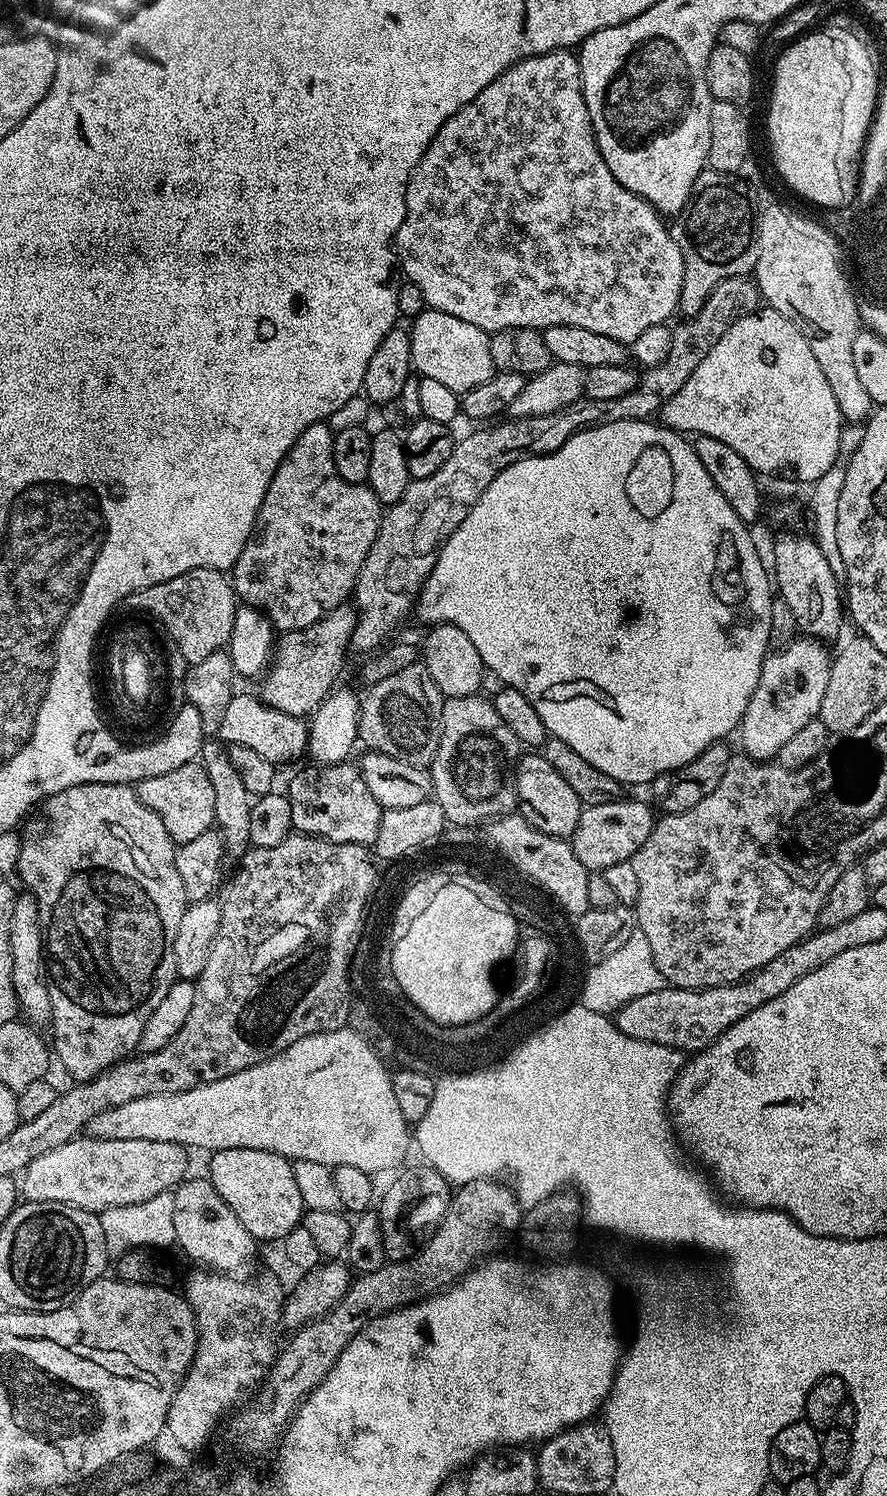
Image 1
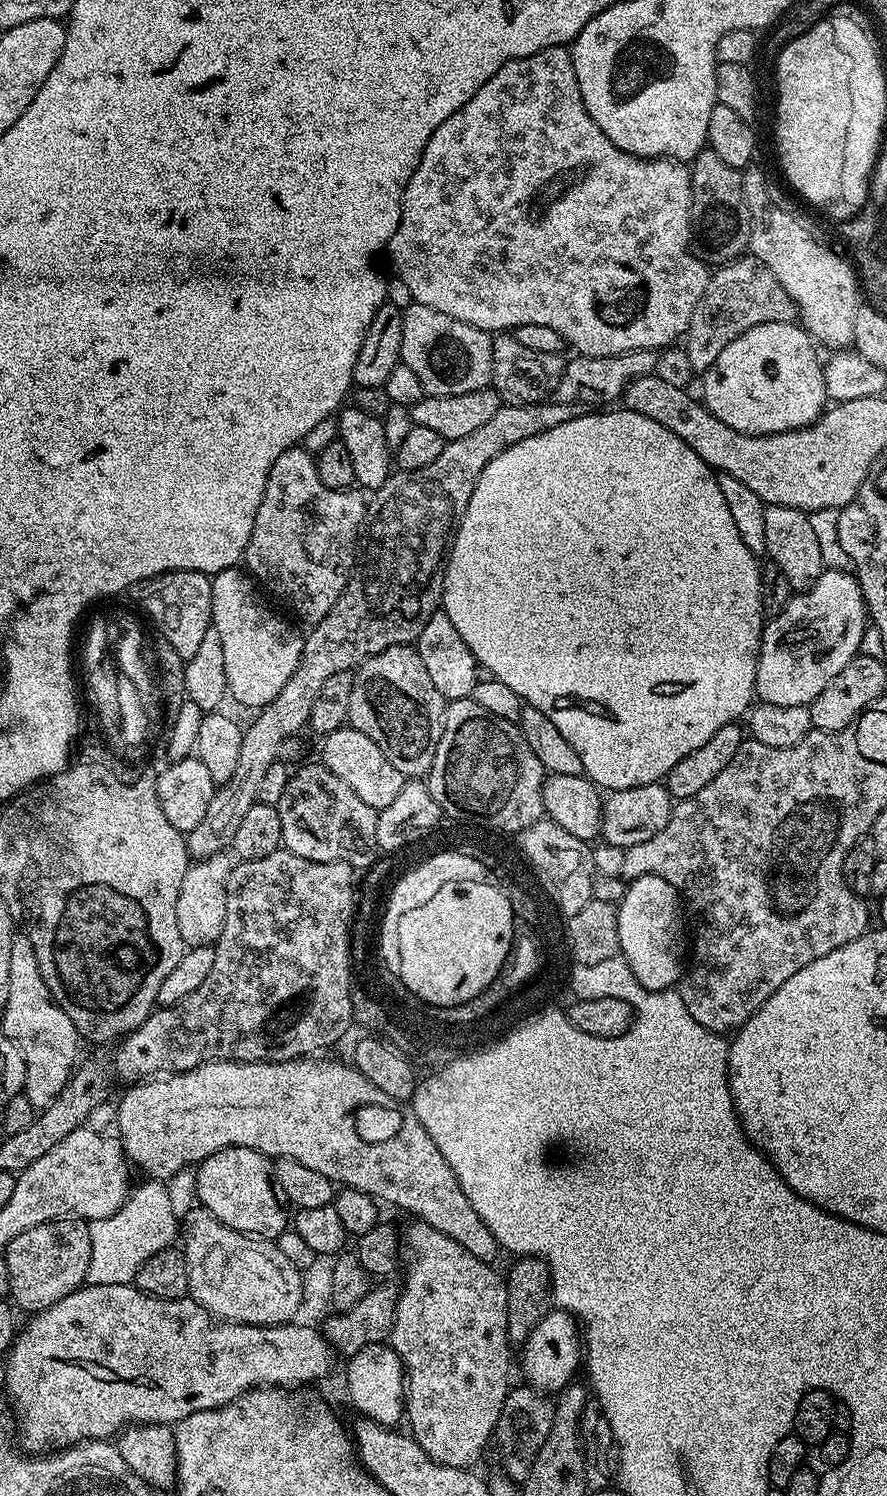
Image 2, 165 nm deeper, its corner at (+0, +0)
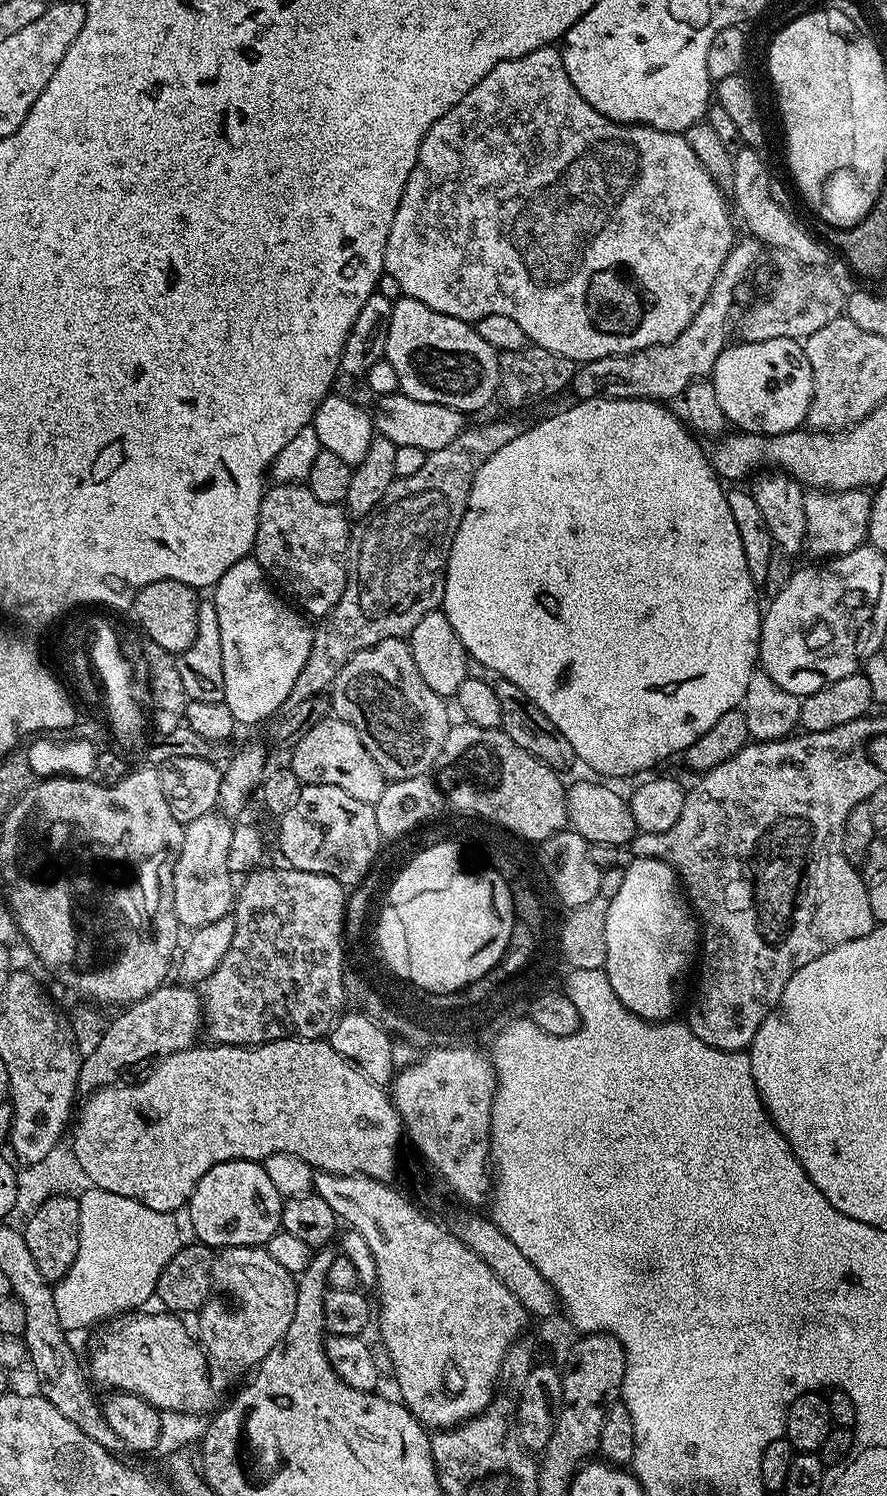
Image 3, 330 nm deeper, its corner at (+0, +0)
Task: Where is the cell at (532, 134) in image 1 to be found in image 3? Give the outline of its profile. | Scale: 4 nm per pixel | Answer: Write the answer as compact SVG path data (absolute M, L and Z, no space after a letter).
M559 47L539 48L522 58L504 60L498 66L494 66L494 70L490 70L490 74L486 74L486 78L482 78L482 82L478 82L478 86L474 86L470 90L470 94L466 94L452 109L446 114L442 114L442 118L438 118L438 122L434 122L434 126L430 126L430 130L418 150L418 162L402 190L402 198L398 202L394 222L390 226L386 254L384 255L384 271L395 277L395 281L401 286L403 295L430 306L430 310L438 310L438 314L446 314L469 322L486 318L486 314L506 314L506 318L514 318L514 322L518 322L518 326L522 326L522 330L535 347L554 350L554 354L562 354L562 358L567 360L587 362L607 356L627 356L629 352L642 350L646 346L674 342L674 338L678 338L678 334L682 334L682 330L686 330L686 326L690 326L694 314L698 314L698 310L702 306L702 302L706 302L710 290L717 287L722 262L726 262L726 258L730 254L734 235L732 236L733 213L730 211L729 201L726 199L725 193L724 196L720 193L720 188L716 184L719 184L717 177L710 175L706 166L702 166L702 162L698 162L698 154L694 154L694 150L690 150L690 142L686 142L683 134L647 128L644 124L616 124L598 110L594 110L594 106L590 106L590 102L586 102L586 98L582 98L582 94L578 94L578 90L574 90L574 82L570 82L570 74L566 74L566 66L560 56Z

